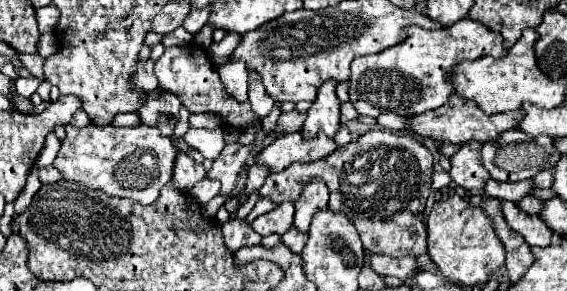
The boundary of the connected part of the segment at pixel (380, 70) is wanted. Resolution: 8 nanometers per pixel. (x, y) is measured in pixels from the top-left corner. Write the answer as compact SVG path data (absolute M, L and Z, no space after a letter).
M471 18L459 20L457 24L449 26L449 28L437 28L437 30L423 30L419 26L409 26L405 28L407 38L377 54L357 57L351 64L351 78L349 78L349 102L355 106L355 110L363 116L371 116L377 118L379 114L385 112L393 112L399 116L415 116L415 114L423 114L427 110L439 108L447 102L449 94L453 92L451 84L445 80L445 74L461 60L475 60L479 56L495 56L501 58L507 54L507 50L503 48L503 38L497 32L491 32L489 28L485 28L479 22L473 22Z

